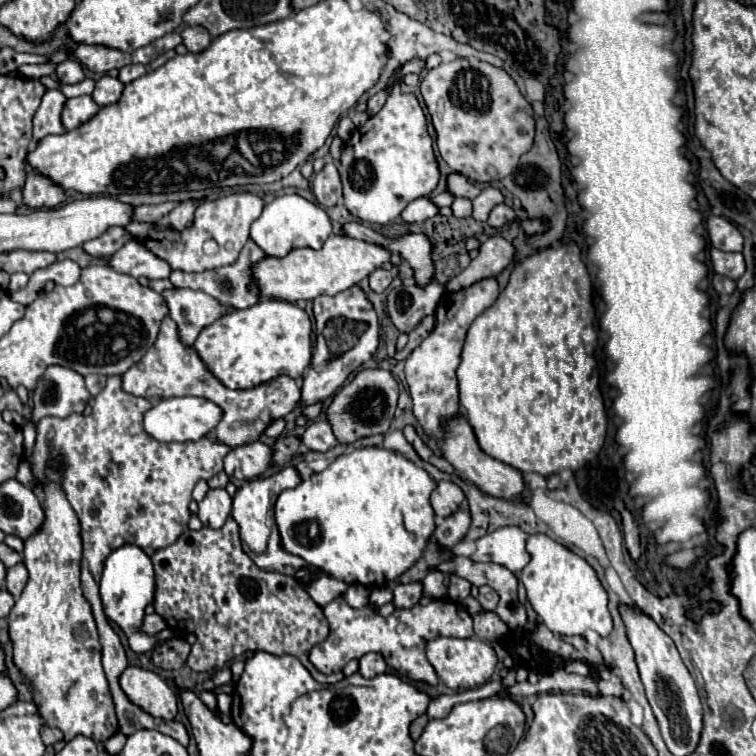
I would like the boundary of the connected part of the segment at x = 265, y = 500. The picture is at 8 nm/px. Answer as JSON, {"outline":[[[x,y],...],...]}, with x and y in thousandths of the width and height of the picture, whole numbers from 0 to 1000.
{"outline":[[[384,616],[384,619],[376,619],[354,632],[339,632],[339,635],[331,635],[325,638],[323,643],[315,646],[312,656],[310,656],[310,667],[307,667],[307,685],[315,690],[317,696],[317,712],[320,712],[320,720],[323,720],[323,728],[328,730],[328,735],[339,743],[339,749],[344,749],[347,754],[362,754],[362,757],[373,757],[373,759],[381,759],[381,762],[389,762],[389,757],[394,754],[394,738],[392,738],[392,746],[389,746],[389,735],[384,738],[365,738],[362,733],[354,730],[354,716],[358,708],[358,698],[362,692],[361,669],[368,659],[368,653],[378,646],[389,646],[392,640],[397,638],[397,630],[394,624]]]}

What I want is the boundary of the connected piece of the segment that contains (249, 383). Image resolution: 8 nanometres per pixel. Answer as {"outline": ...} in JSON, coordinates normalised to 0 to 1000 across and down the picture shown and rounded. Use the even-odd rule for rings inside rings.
{"outline":[[[344,397],[325,410],[302,413],[272,431],[257,463],[299,513],[336,513],[370,495],[397,500],[413,476],[413,426],[407,415],[378,397]]]}

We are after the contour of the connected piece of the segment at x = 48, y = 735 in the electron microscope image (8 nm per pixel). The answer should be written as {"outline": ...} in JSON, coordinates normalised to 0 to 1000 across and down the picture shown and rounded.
{"outline":[[[58,958],[58,960],[56,960],[56,979],[58,979],[58,984],[61,984],[61,987],[66,987],[66,984],[71,984],[71,981],[82,979],[82,966],[69,963],[69,960]]]}

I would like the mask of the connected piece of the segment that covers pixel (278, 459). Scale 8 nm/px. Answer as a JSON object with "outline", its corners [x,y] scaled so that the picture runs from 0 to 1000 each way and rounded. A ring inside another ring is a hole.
{"outline":[[[370,577],[360,587],[360,614],[376,616],[378,611],[384,611],[394,601],[394,590],[397,590],[394,579],[389,579],[389,577]]]}

